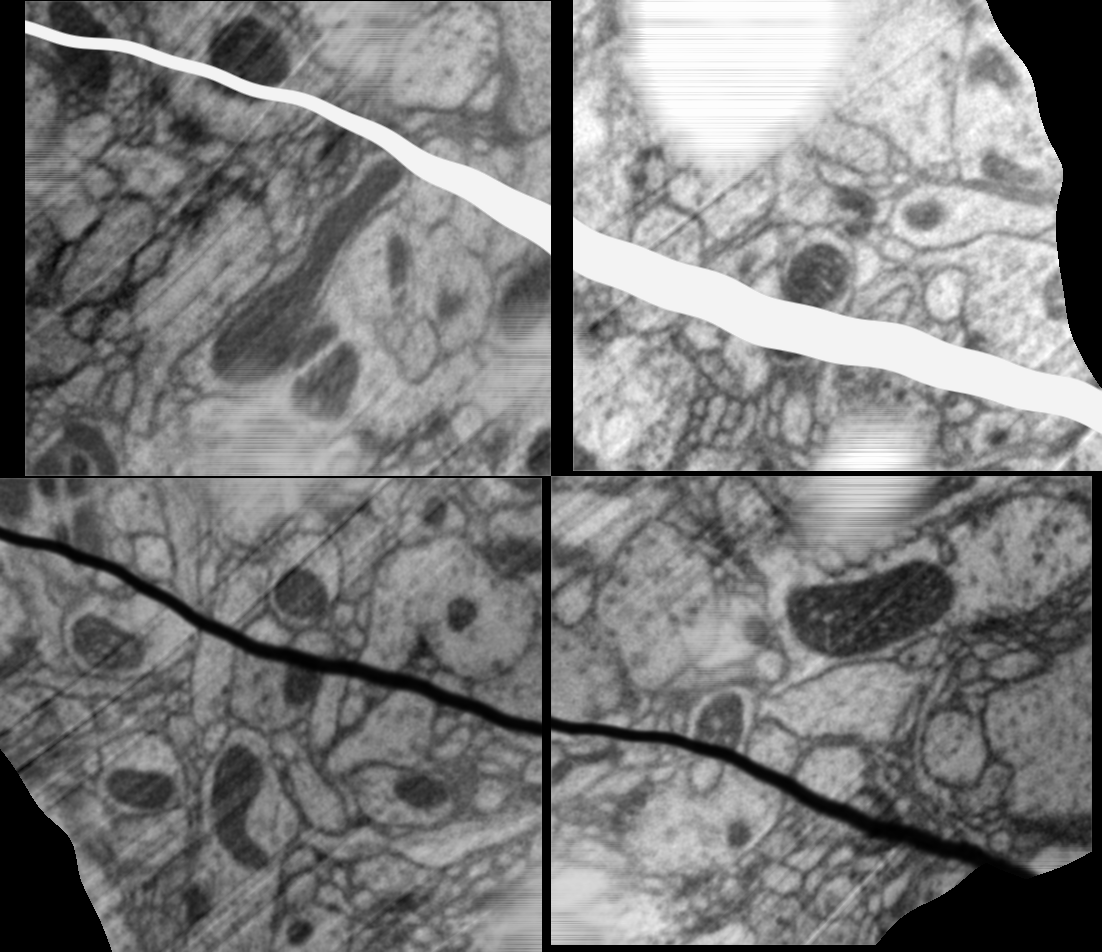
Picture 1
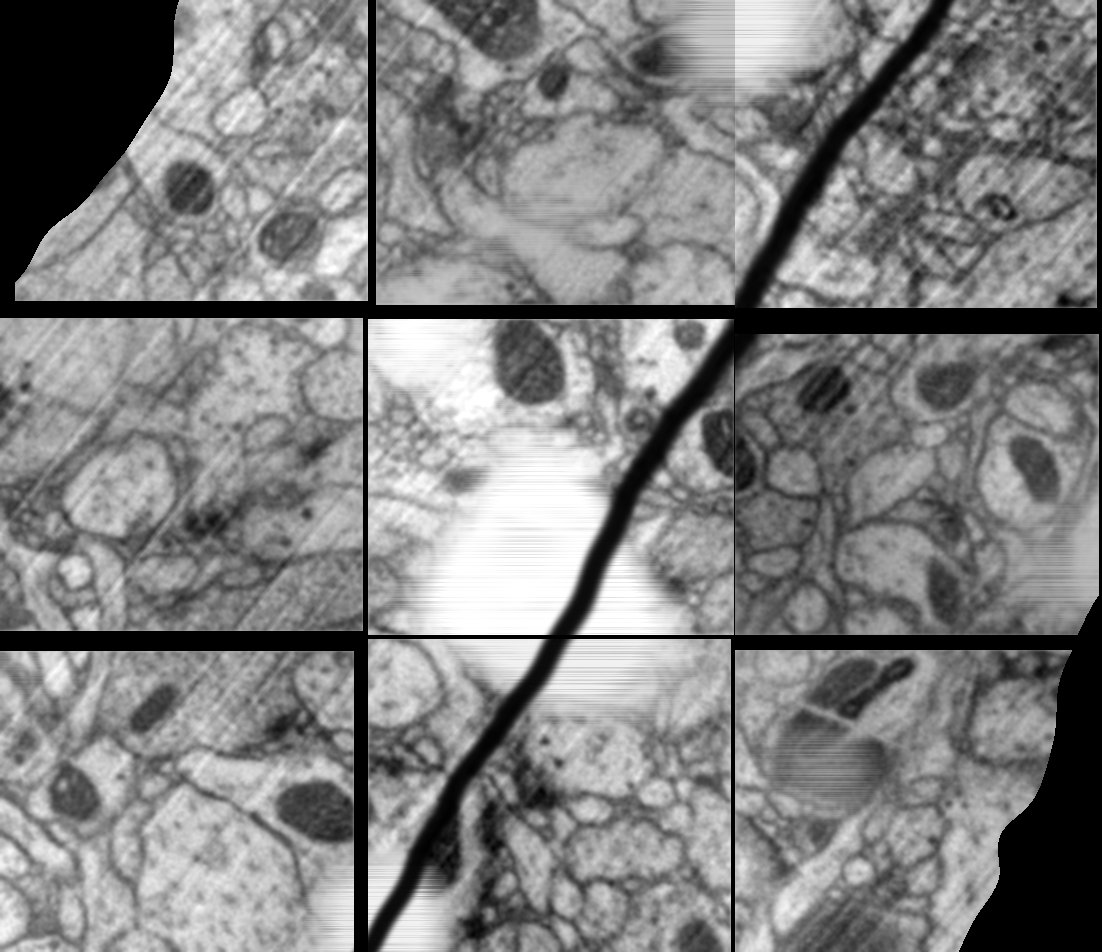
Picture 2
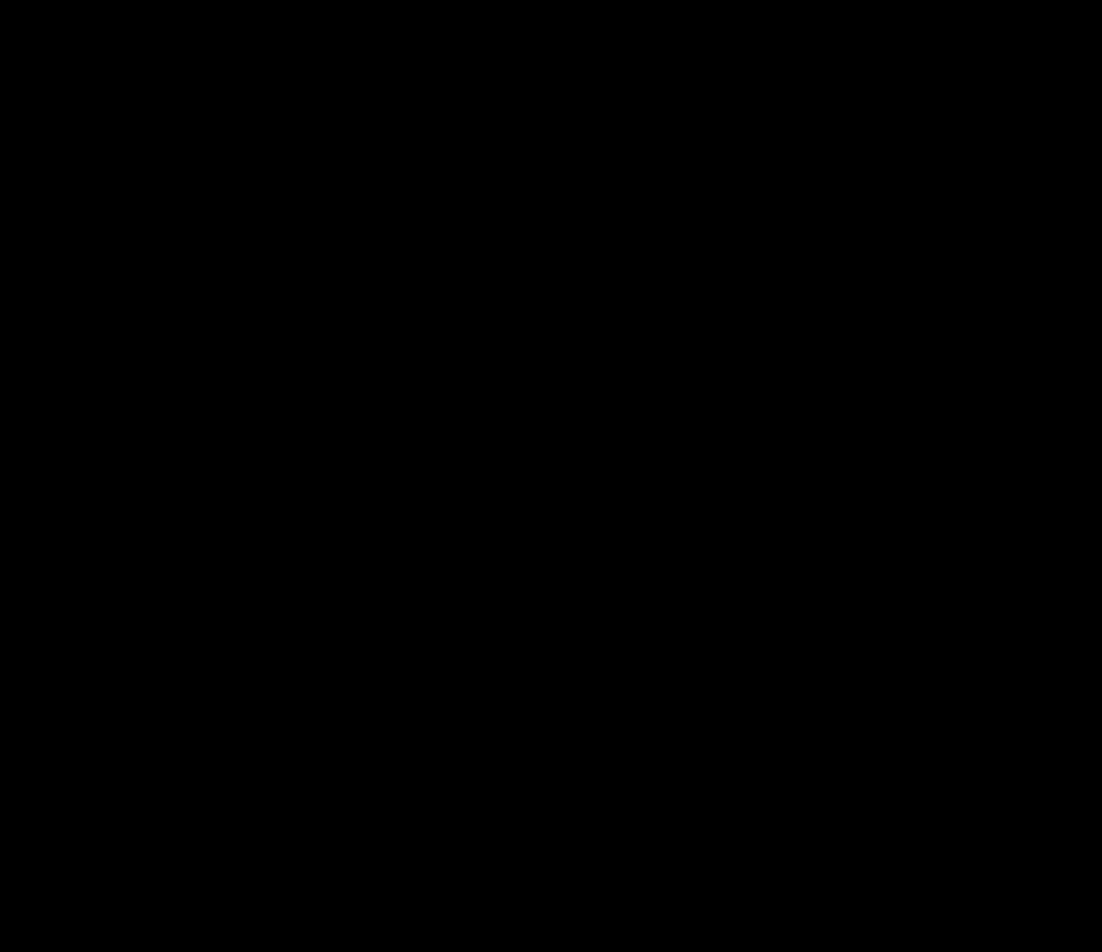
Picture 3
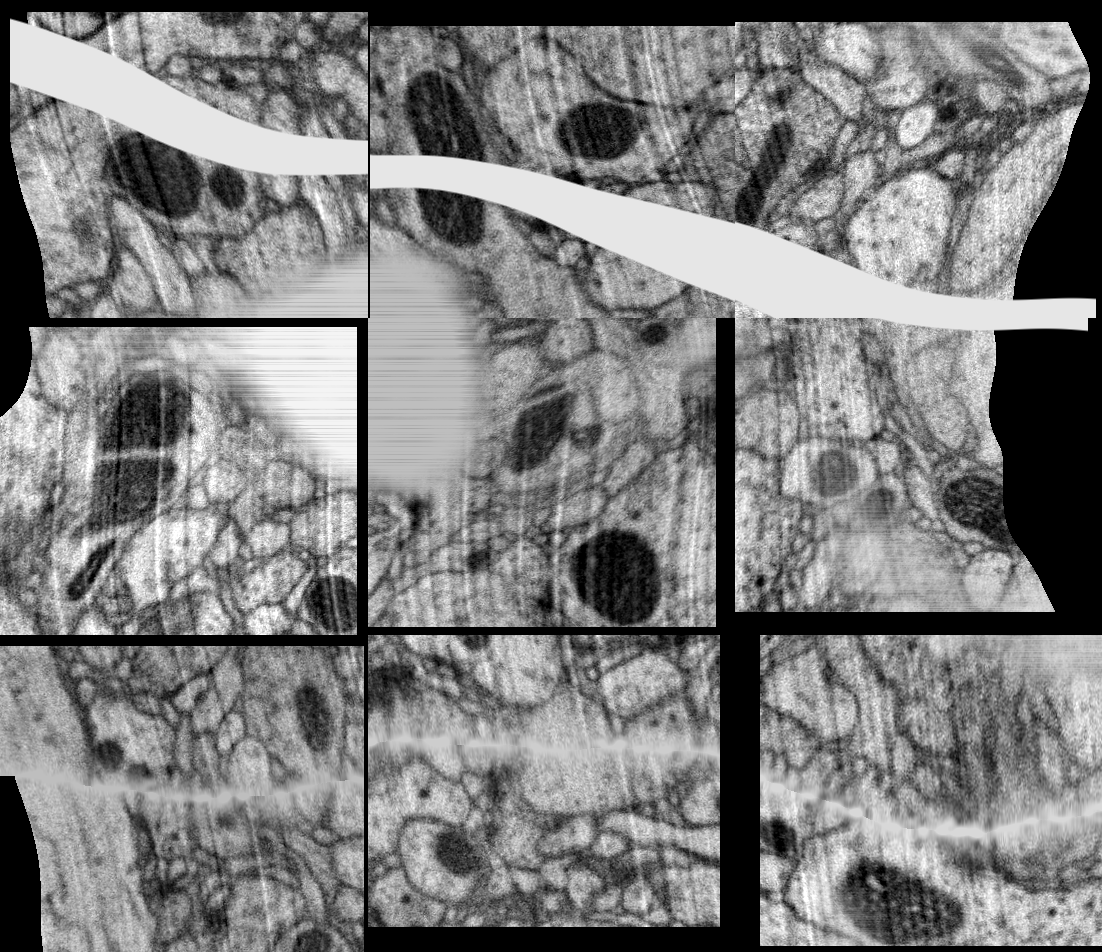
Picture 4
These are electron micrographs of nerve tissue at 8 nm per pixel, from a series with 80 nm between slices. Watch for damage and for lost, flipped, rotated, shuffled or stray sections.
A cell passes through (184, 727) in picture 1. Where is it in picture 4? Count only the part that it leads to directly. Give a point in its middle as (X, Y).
(205, 755)

